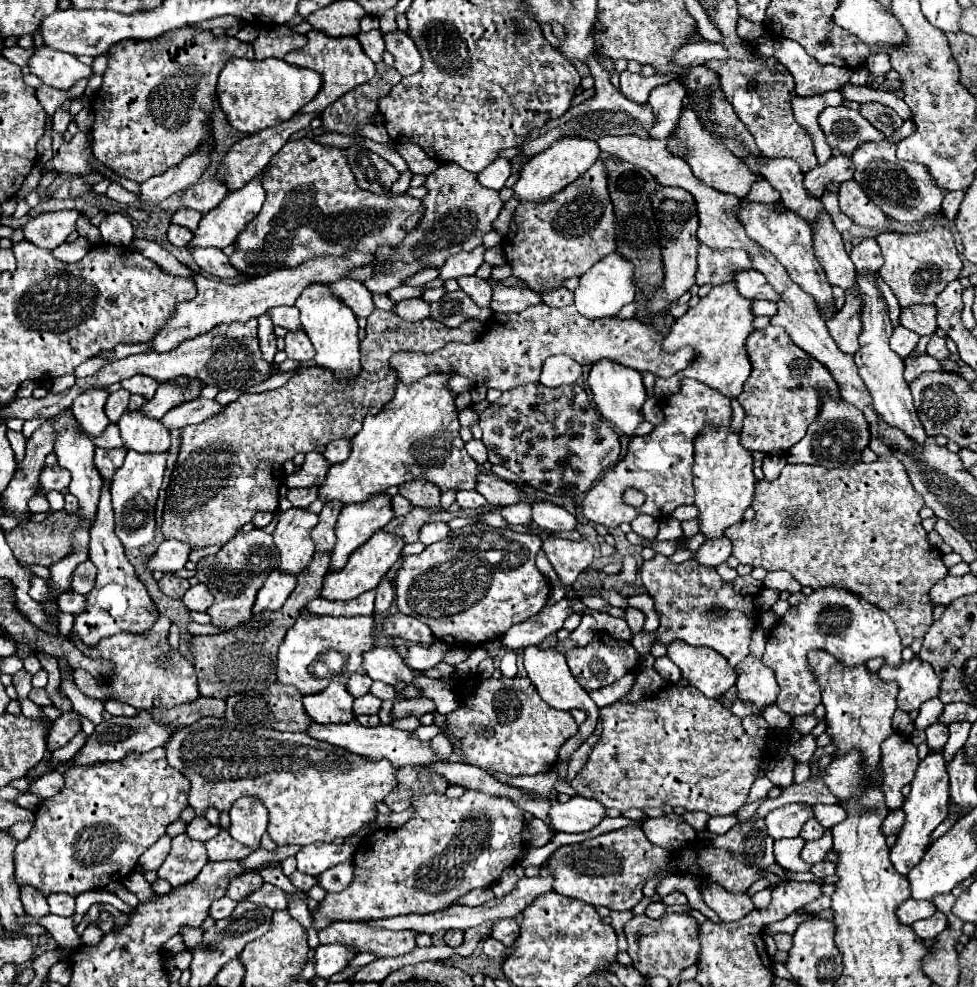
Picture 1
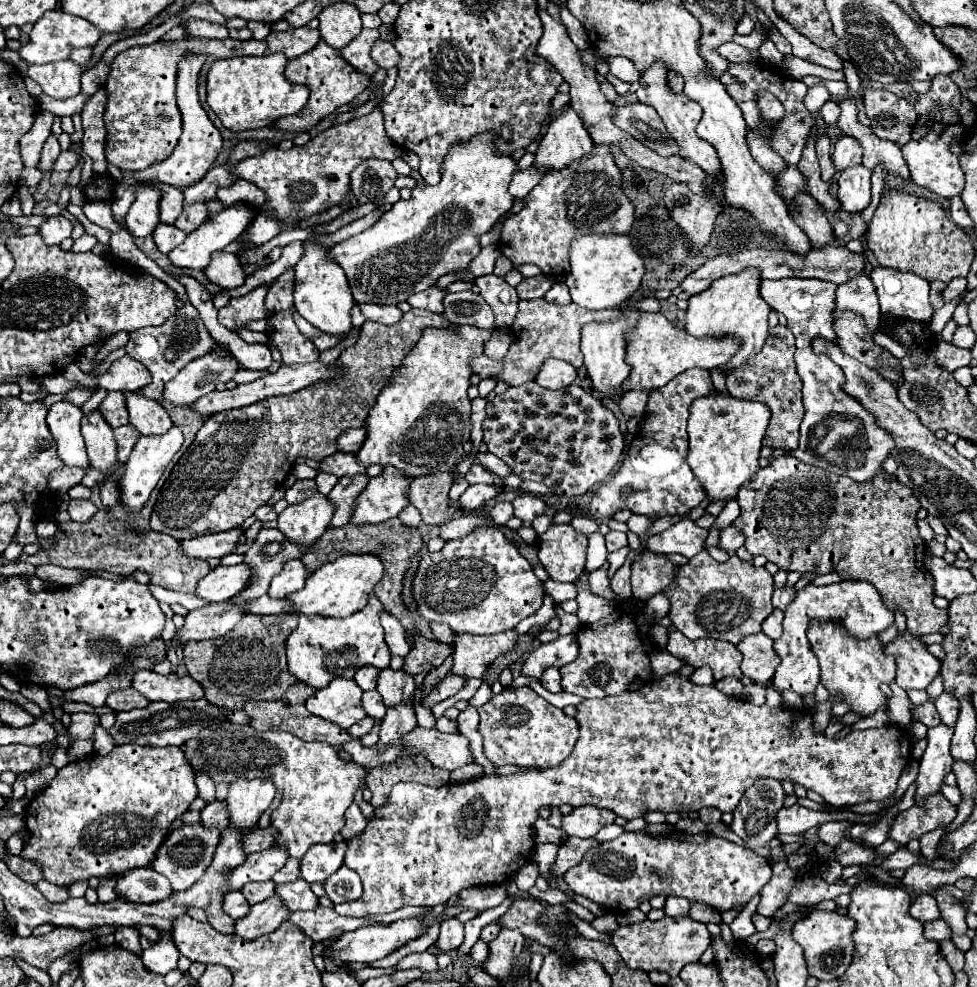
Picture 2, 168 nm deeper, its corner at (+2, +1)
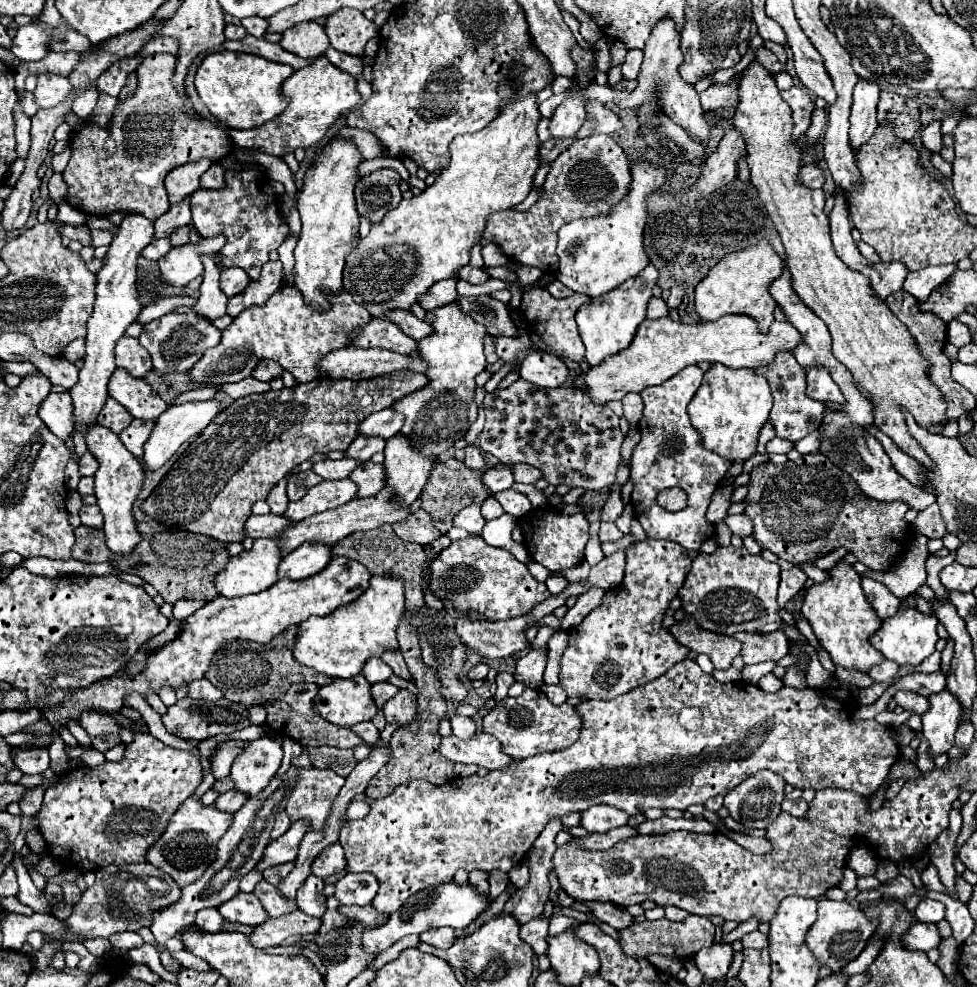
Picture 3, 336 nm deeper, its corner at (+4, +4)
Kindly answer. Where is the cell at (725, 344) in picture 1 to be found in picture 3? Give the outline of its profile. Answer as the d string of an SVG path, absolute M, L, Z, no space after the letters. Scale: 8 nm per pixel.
M762 242L754 248L746 248L742 252L732 252L730 256L724 256L708 274L706 278L696 286L696 314L704 322L718 320L726 314L744 314L756 320L762 334L768 334L768 328L772 324L772 312L774 312L774 298L768 292L768 286L774 278L778 278L784 270L784 262L780 256L770 248L770 244Z

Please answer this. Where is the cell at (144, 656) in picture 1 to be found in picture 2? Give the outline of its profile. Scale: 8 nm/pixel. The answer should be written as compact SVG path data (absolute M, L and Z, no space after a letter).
M138 671L134 675L132 687L138 689L150 701L184 701L184 699L202 699L204 689L192 677L178 675L158 675L154 671Z

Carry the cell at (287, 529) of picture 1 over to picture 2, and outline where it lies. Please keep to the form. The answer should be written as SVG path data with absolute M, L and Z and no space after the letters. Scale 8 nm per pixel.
M316 493L304 499L304 503L288 505L278 515L278 529L284 531L288 539L306 549L312 547L316 539L320 539L320 535L328 529L332 515L334 503L326 495Z

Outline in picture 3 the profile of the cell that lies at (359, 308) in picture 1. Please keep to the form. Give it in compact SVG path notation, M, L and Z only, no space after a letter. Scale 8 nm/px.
M390 310L386 316L410 338L422 340L422 336L430 336L432 328L424 320L418 320L410 310Z

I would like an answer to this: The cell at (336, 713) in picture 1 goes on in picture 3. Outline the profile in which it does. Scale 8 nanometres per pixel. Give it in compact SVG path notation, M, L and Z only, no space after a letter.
M362 674L350 680L332 680L320 686L314 710L328 722L338 726L354 726L372 720L378 712L370 696L370 684Z

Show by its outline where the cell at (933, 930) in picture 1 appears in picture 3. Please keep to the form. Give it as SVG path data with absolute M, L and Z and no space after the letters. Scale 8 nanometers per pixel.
M918 922L910 932L906 932L906 948L918 948L928 952L930 948L936 948L942 942L942 936L936 928L936 924L924 924Z

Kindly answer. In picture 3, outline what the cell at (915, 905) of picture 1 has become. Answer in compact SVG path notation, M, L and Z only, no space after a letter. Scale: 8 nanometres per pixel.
M924 898L918 908L914 910L918 922L940 922L944 918L944 904L938 902L938 900L930 900L930 898Z

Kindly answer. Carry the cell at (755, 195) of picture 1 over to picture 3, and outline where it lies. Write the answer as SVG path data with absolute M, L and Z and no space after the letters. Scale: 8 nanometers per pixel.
M806 164L798 172L798 182L804 184L806 188L820 188L824 184L822 170L818 166L814 166L814 164Z

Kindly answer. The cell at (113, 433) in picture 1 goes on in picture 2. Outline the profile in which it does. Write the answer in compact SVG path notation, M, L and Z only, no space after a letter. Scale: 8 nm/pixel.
M122 425L122 427L114 429L114 437L118 441L118 459L122 463L126 463L132 447L136 445L136 439L140 439L140 433L132 425Z

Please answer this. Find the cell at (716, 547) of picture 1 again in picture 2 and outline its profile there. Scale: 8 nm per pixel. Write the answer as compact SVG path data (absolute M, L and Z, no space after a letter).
M734 525L722 529L722 533L720 533L720 545L718 545L720 549L728 551L728 549L738 549L742 545L744 545L744 533L742 531L736 531Z

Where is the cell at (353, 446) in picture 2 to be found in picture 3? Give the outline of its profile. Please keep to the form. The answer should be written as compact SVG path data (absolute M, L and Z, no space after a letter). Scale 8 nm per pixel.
M392 408L374 412L370 416L366 416L360 424L358 424L358 434L360 436L380 436L384 440L396 436L402 428L402 414L394 412Z

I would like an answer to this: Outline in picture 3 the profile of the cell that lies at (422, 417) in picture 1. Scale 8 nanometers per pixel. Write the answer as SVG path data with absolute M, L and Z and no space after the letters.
M458 304L434 308L426 312L424 320L432 326L432 334L418 342L418 352L426 362L424 376L428 378L428 384L396 400L392 410L404 414L404 426L400 434L410 440L410 446L424 458L436 460L440 454L448 452L458 440L464 438L470 424L478 416L474 402L474 378L486 368L486 358L482 352L482 336L486 330L470 316L462 314Z

